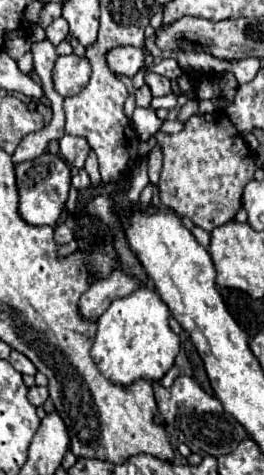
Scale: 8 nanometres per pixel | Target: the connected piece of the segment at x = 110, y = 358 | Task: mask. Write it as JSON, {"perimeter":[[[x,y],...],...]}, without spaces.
{"perimeter":[[[142,286],[134,294],[114,300],[98,318],[98,332],[92,346],[92,358],[100,372],[114,384],[132,384],[138,378],[162,378],[172,368],[180,348],[180,340],[170,330],[168,318],[168,306],[150,286]]]}

